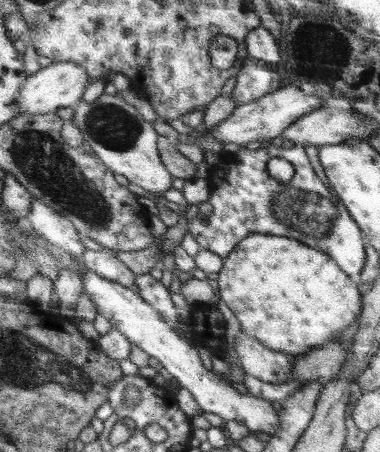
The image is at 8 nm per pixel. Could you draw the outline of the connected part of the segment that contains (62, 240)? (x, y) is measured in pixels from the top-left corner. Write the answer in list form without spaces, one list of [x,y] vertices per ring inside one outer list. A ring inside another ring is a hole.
[[[35,198],[27,222],[52,243],[67,249],[70,253],[79,257],[86,253],[87,246],[83,244],[81,232],[75,223],[43,199]]]

